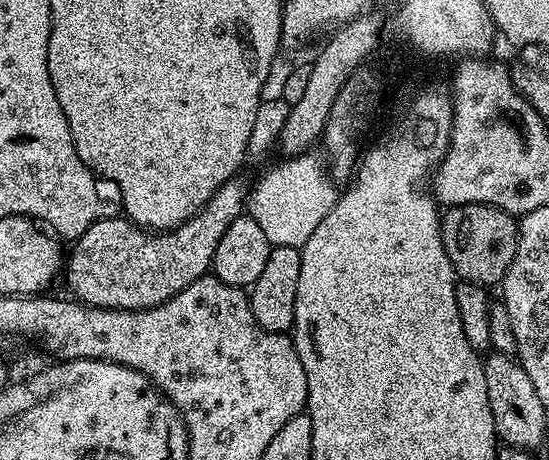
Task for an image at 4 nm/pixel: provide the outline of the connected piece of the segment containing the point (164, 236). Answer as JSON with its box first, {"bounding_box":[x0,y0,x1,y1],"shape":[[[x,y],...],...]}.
{"bounding_box":[66,176,249,310],"shape":[[[239,176],[232,178],[209,199],[202,210],[198,210],[192,218],[185,220],[173,230],[152,232],[142,226],[136,226],[126,216],[100,217],[99,221],[94,222],[80,238],[74,239],[72,246],[75,247],[66,255],[66,293],[84,306],[96,306],[102,310],[148,310],[177,296],[177,292],[189,288],[193,280],[204,277],[212,269],[217,244],[221,244],[221,236],[225,236],[225,228],[229,228],[233,220],[244,217],[249,186],[241,179]]]}

